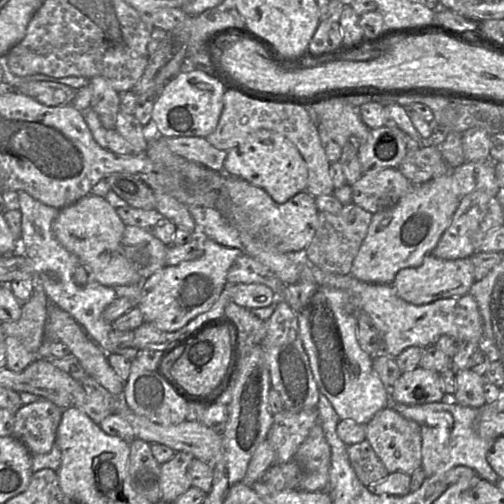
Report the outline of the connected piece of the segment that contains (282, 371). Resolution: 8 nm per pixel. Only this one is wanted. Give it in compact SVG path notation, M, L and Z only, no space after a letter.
M276 300L276 308L267 320L267 332L261 346L269 370L270 385L279 393L284 411L299 412L316 407L320 390L300 337L297 312L284 300Z

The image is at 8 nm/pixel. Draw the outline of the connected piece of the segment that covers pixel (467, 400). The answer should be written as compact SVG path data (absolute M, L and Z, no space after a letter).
M471 369L459 370L456 373L456 389L451 400L461 406L473 408L482 407L485 404L482 375Z

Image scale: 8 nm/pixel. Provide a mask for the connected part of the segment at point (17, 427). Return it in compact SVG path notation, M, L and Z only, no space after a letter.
M46 398L23 404L14 413L11 436L22 442L32 455L48 453L55 443L62 413L62 408Z

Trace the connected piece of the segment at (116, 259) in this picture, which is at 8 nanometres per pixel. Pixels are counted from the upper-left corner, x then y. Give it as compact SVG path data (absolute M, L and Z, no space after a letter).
M88 194L77 202L60 209L52 224L56 240L69 252L75 254L80 263L92 274L92 278L104 286L134 284L142 278L126 259L122 249L125 225L116 209L103 197Z

